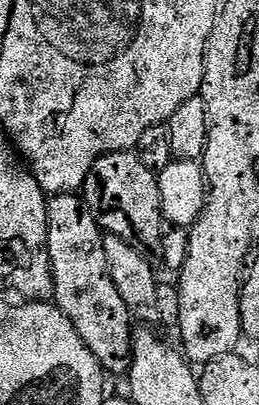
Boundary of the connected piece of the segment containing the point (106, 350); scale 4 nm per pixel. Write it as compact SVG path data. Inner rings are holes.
M53 194L48 197L47 242L50 266L53 269L54 292L57 307L71 318L83 342L95 354L106 373L128 373L131 363L131 317L107 266L103 250L105 236L97 225L84 199L77 194Z

